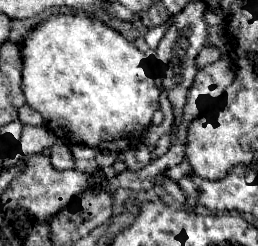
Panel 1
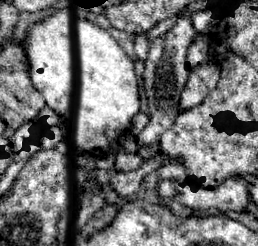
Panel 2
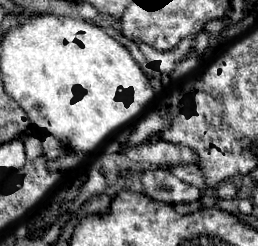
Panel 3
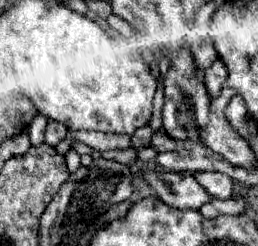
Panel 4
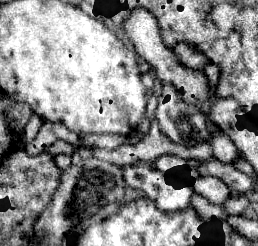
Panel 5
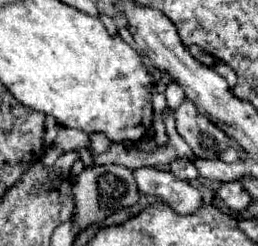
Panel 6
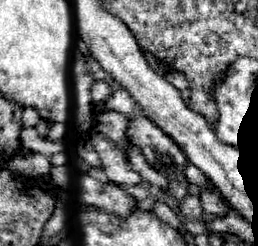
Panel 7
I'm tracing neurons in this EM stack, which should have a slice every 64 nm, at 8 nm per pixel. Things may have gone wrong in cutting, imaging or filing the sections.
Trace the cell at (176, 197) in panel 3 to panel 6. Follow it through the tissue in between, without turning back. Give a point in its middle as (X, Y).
(182, 197)

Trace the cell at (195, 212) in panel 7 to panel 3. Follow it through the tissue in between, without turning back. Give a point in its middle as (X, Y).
(191, 175)

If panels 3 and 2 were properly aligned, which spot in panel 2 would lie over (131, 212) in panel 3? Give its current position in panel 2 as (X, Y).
(132, 221)

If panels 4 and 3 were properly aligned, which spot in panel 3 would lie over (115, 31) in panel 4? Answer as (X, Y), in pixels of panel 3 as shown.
(125, 41)

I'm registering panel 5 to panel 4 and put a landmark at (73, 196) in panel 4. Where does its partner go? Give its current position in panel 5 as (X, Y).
(67, 198)

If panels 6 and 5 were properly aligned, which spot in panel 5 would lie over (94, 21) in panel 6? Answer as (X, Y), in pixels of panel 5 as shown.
(80, 14)

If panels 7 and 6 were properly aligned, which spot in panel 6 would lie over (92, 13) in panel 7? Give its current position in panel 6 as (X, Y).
(133, 8)

